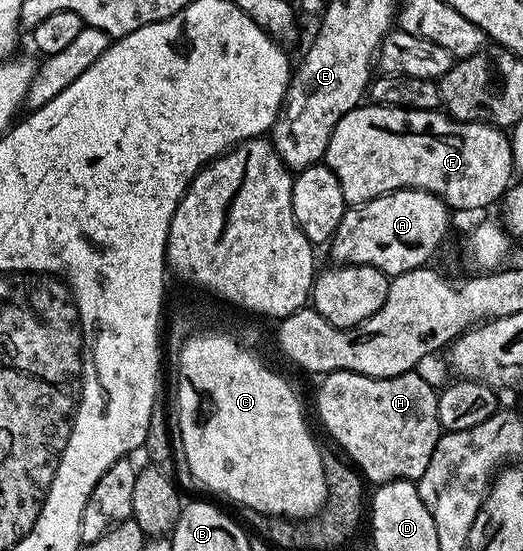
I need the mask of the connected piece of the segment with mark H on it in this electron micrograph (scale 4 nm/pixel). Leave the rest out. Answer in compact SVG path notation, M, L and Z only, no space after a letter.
M332 371L323 376L319 383L316 411L329 437L341 447L339 450L351 460L369 484L379 485L395 479L419 481L422 473L426 473L426 465L430 465L430 453L434 453L434 445L438 445L442 434L438 421L437 388L426 385L426 381L422 381L415 371L407 371L389 379L366 377L362 373L349 371Z

